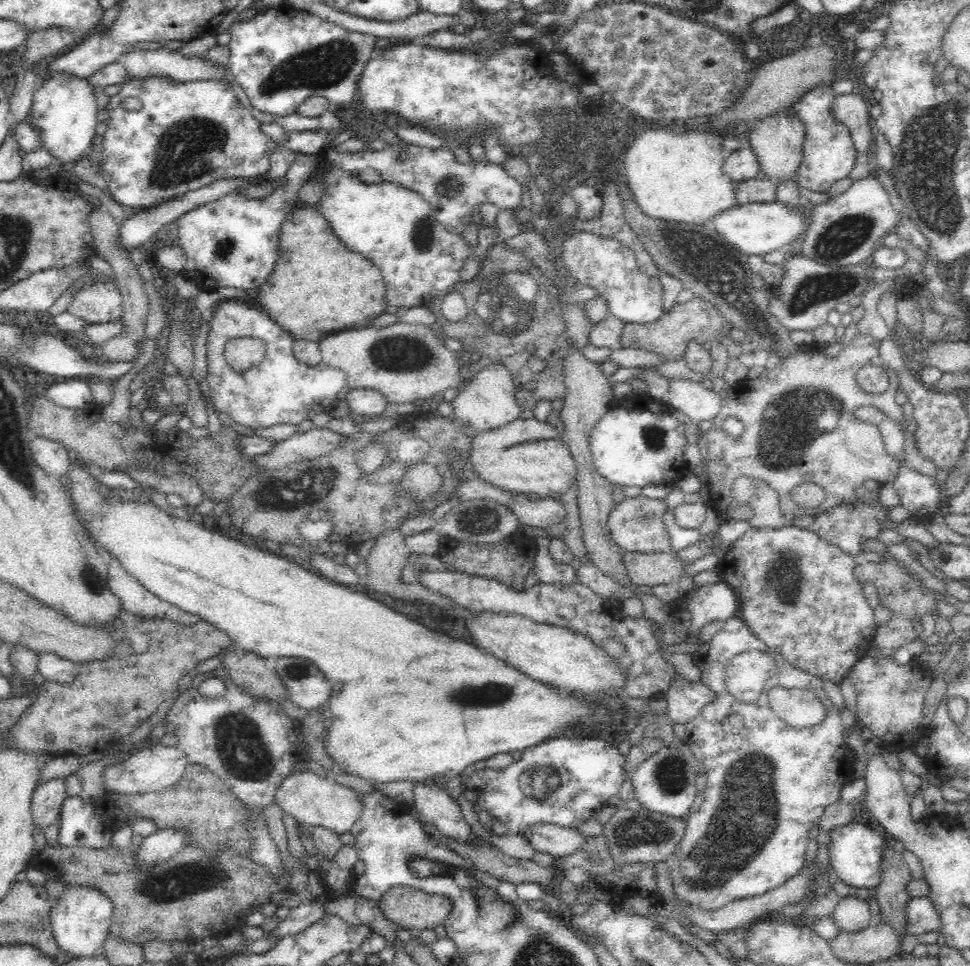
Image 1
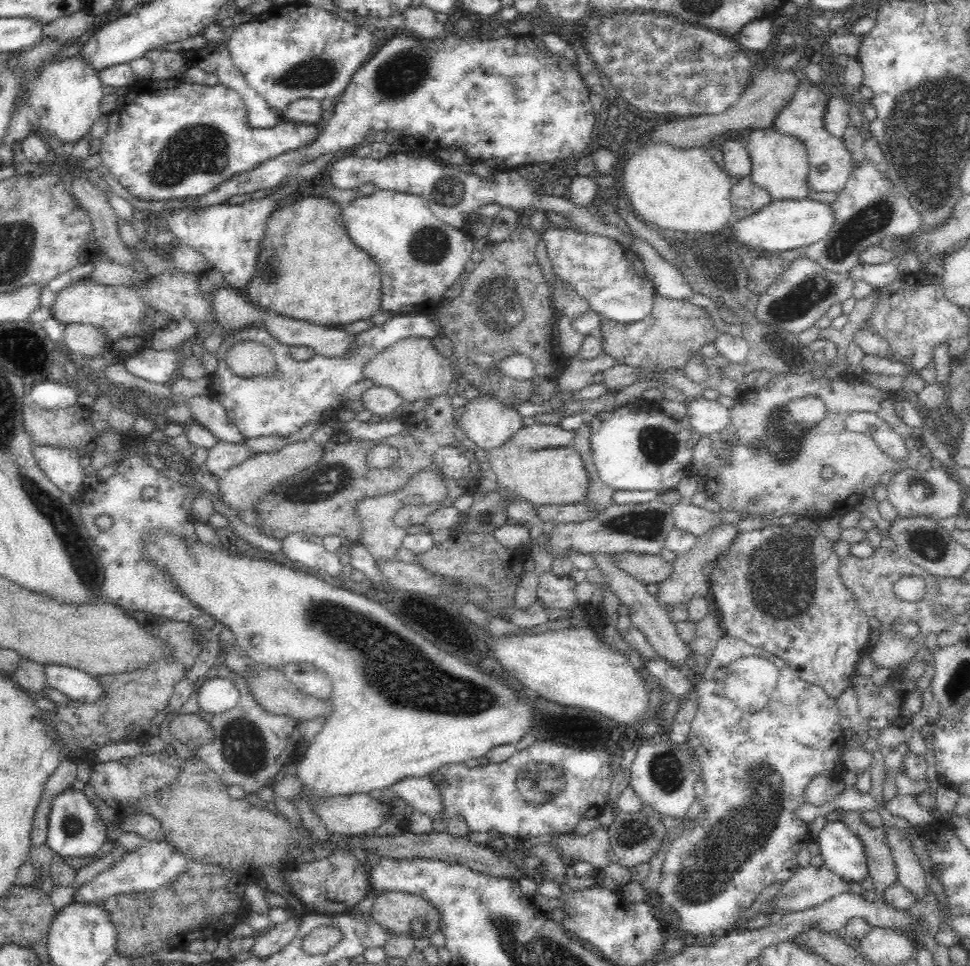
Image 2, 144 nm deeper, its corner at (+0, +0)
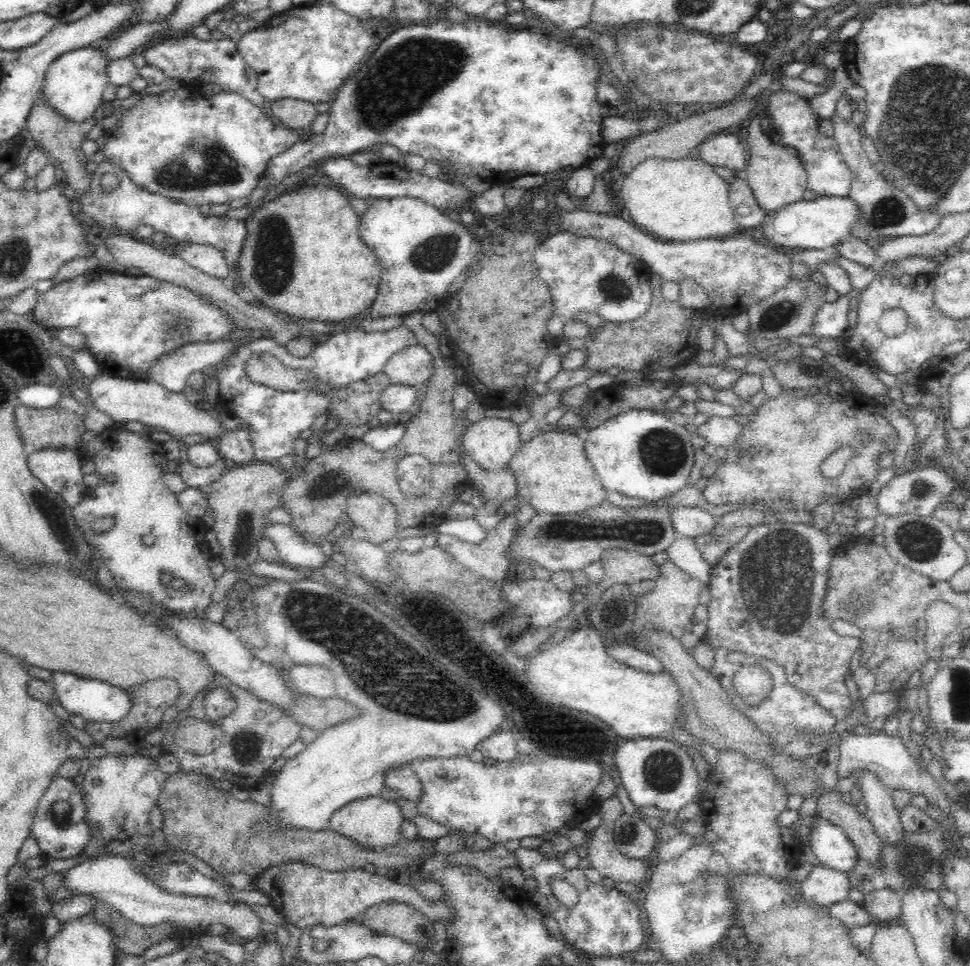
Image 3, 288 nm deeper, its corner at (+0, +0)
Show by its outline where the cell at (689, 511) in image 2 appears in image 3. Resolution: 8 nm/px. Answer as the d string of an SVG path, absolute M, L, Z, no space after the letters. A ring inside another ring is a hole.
M680 506L672 512L672 524L678 532L678 538L694 540L696 536L704 536L714 530L716 520L718 518L710 516L706 510L694 506Z

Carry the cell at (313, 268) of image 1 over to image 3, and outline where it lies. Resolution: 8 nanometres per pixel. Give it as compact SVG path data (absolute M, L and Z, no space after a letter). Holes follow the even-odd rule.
M314 184L286 194L280 192L270 202L264 202L246 218L246 240L238 258L238 276L242 288L250 290L258 302L264 302L276 312L288 312L294 318L312 318L318 322L338 320L348 324L378 298L382 282L382 264L378 256L362 242L362 216L350 206L350 200L336 188Z

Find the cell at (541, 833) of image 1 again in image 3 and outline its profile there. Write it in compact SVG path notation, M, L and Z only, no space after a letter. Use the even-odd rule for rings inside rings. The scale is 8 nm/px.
M616 796L608 798L600 806L598 814L602 816L602 824L588 836L590 866L596 868L602 874L602 878L610 878L614 884L638 886L640 882L646 882L646 878L650 876L648 860L624 856L612 838L616 818L624 814L620 800Z

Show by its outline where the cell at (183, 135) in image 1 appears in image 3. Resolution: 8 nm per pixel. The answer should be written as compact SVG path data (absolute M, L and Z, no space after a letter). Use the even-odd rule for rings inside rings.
M182 86L176 92L162 92L152 96L142 96L142 102L126 110L118 126L106 132L108 144L104 156L110 164L122 166L130 180L138 188L172 198L188 206L216 206L230 204L234 200L248 200L258 188L262 174L266 172L268 160L286 152L296 142L304 140L304 132L296 132L280 126L268 112L268 108L254 106L248 98L222 92L206 98L198 86Z

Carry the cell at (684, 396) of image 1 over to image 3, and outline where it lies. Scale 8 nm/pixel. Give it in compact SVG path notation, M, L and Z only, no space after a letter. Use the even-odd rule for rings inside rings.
M726 416L710 418L710 422L700 428L700 436L708 444L712 444L714 448L724 448L726 452L742 440L742 434L744 434L744 428L740 426L740 422Z

